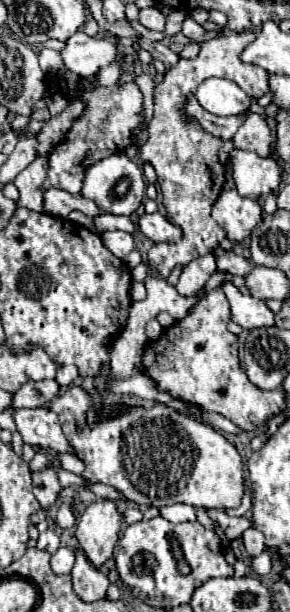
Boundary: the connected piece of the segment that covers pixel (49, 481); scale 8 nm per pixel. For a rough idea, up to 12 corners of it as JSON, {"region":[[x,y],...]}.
{"region":[[48,468],[32,474],[34,496],[42,508],[58,500],[62,488]]}

